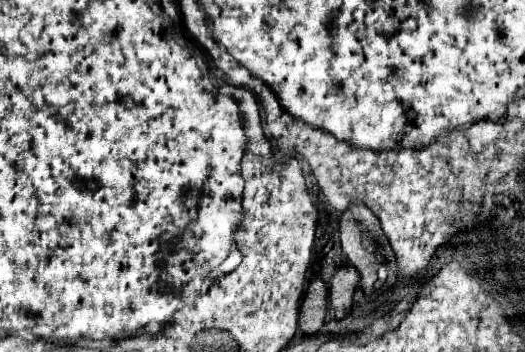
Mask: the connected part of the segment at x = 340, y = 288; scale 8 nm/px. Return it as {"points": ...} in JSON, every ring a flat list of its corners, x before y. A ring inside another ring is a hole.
{"points":[[340,269,330,283,330,305,336,311,336,317,342,317,350,311,352,295,358,285,358,273,354,269]]}

